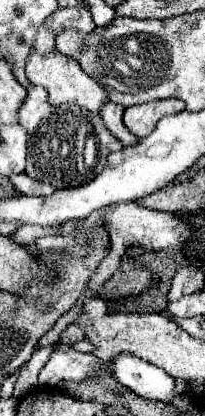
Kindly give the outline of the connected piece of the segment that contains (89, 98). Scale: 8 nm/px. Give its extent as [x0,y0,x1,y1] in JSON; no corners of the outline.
[25,51,109,113]

